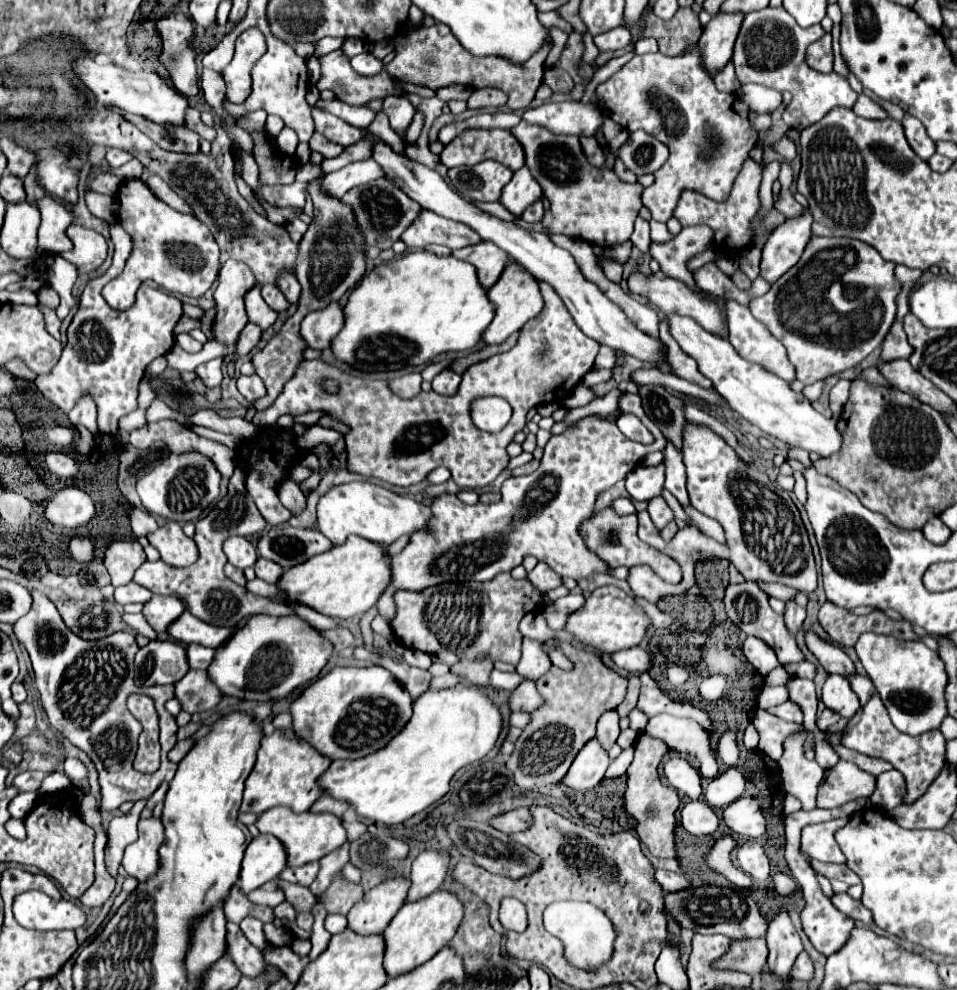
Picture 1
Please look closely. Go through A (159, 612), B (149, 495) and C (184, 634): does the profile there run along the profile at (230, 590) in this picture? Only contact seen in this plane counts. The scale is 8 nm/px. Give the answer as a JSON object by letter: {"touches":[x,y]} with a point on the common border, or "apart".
{"A":{"touches":[174,596]},"B":{"touches":[208,511]},"C":{"touches":[206,621]}}

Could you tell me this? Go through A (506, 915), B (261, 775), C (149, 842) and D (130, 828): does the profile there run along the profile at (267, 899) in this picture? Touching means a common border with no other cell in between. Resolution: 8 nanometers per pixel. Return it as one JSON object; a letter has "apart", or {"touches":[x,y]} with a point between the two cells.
{"A":"apart","B":"apart","C":"apart","D":"apart"}

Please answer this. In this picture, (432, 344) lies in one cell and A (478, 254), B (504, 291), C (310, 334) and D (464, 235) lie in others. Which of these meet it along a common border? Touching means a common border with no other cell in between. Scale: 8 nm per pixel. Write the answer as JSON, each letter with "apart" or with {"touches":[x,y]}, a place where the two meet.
{"A":{"touches":[475,267]},"B":{"touches":[494,313]},"C":{"touches":[341,328]},"D":{"touches":[416,249]}}

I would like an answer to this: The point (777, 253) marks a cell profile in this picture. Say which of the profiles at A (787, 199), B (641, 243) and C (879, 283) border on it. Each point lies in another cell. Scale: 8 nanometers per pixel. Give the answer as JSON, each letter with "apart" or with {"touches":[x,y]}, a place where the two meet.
{"A":{"touches":[796,215]},"B":"apart","C":{"touches":[796,263]}}

